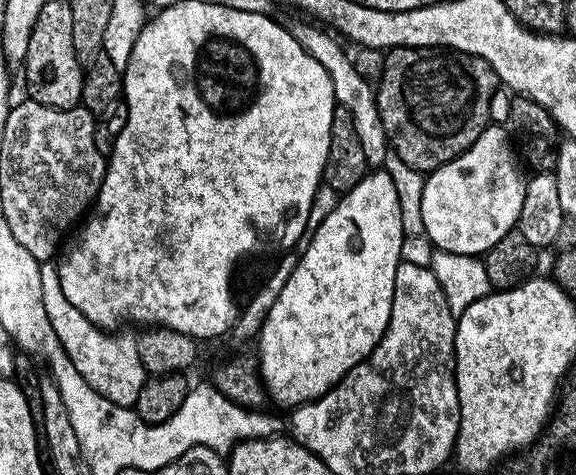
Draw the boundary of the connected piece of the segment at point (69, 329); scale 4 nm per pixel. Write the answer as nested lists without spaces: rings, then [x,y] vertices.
[[[41,263],[40,277],[42,278],[42,302],[46,306],[50,326],[54,326],[54,334],[58,334],[70,362],[74,362],[74,366],[80,368],[82,378],[86,378],[86,382],[90,382],[90,386],[94,386],[94,390],[98,390],[98,394],[110,398],[110,402],[125,406],[135,405],[138,390],[144,385],[146,379],[144,367],[138,358],[135,339],[131,335],[129,337],[116,336],[120,334],[113,334],[111,331],[100,328],[94,322],[90,322],[90,318],[86,318],[86,314],[82,314],[82,310],[74,310],[74,306],[70,306],[70,302],[66,302],[66,294],[62,294],[62,286],[55,263]]]

